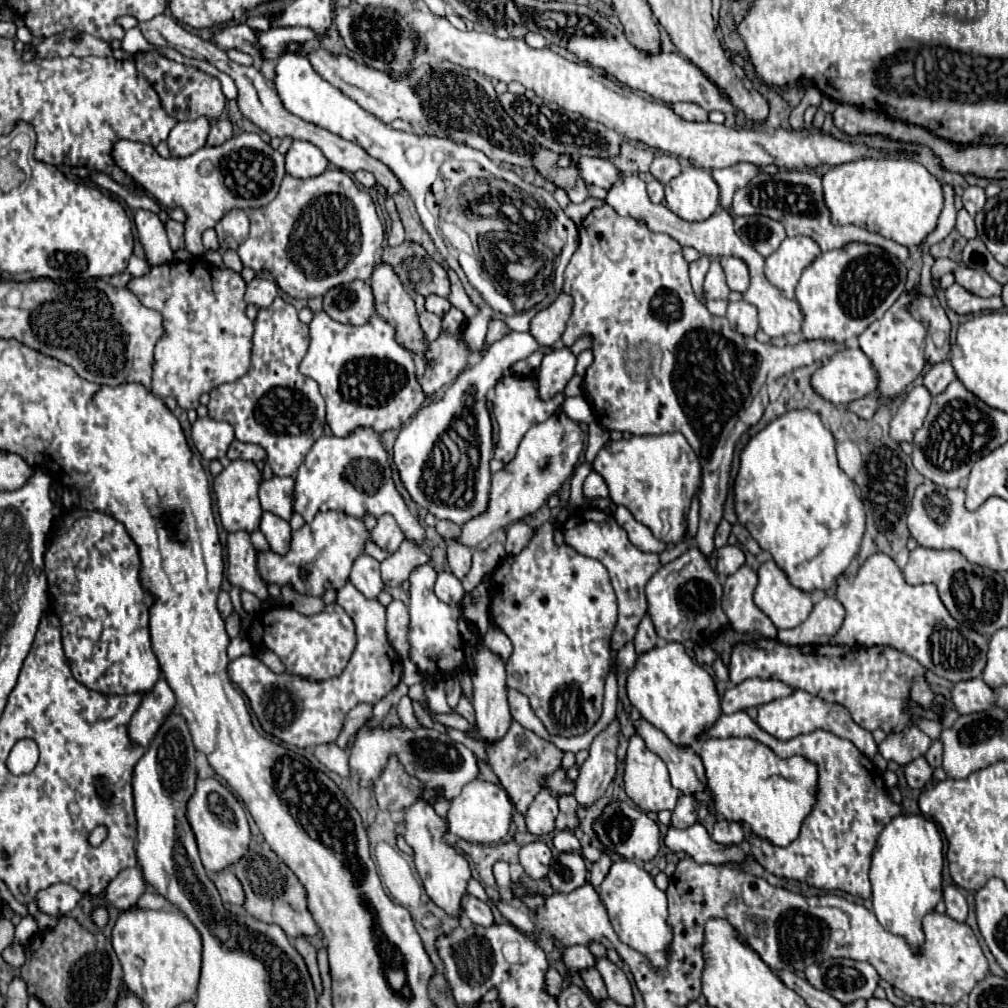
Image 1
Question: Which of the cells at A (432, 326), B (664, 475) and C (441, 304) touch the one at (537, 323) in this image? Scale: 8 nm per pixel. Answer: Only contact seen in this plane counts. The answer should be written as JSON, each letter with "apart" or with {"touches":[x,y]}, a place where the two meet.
{"A":"apart","B":"apart","C":"apart"}

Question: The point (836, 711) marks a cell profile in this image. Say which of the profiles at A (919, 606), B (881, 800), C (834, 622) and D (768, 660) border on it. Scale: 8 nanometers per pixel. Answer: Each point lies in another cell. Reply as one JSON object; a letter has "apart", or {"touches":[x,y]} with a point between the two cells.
{"A":"apart","B":{"touches":[811,732]},"C":"apart","D":{"touches":[838,703]}}

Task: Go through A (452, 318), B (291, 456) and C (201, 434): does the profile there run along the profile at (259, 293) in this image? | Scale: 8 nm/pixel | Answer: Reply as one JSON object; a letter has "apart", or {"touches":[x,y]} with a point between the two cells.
{"A":"apart","B":{"touches":[270,304]},"C":"apart"}

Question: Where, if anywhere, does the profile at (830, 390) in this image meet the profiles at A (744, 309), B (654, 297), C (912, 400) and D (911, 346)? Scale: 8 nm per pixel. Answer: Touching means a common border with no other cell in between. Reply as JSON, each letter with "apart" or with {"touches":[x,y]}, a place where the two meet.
{"A":"apart","B":{"touches":[836,352]},"C":"apart","D":{"touches":[871,365]}}

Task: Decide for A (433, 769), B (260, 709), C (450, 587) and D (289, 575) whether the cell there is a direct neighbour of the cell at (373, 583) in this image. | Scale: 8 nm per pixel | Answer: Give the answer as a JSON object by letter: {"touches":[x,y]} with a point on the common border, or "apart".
{"A":"apart","B":{"touches":[361,592]},"C":"apart","D":{"touches":[352,565]}}

